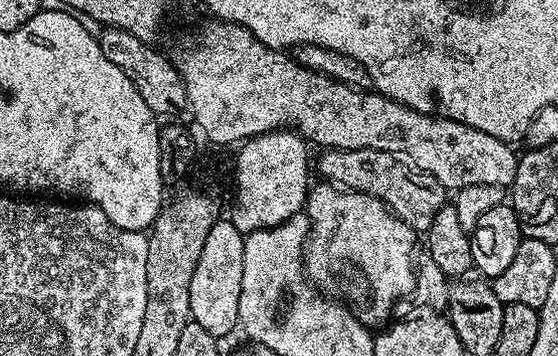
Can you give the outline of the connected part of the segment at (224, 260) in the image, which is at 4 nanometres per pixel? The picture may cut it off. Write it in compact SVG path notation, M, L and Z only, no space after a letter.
M219 219L211 227L209 236L202 247L202 254L198 259L198 266L194 269L193 280L190 281L190 307L193 322L202 326L202 329L217 339L236 331L239 326L238 302L241 296L242 270L244 262L242 256L245 252L245 236L240 230L234 228L230 219Z

